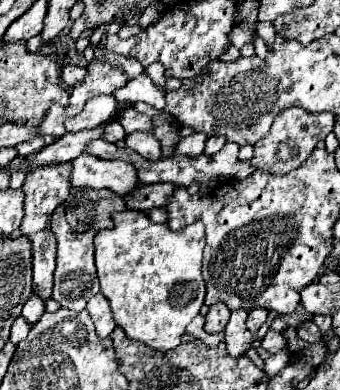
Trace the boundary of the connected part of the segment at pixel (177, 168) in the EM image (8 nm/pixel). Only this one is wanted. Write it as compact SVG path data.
M93 141L89 147L87 147L87 153L93 153L95 157L99 159L121 159L121 161L127 161L135 167L137 171L137 179L139 183L159 183L159 181L169 181L173 185L183 185L183 187L189 187L193 181L199 181L199 183L207 183L209 179L213 177L227 177L227 179L245 179L249 173L253 173L253 165L251 161L239 161L237 159L237 153L239 153L239 145L237 143L227 143L219 153L215 155L197 155L197 157L187 157L187 155L173 155L173 157L167 157L167 159L157 159L157 161L145 161L141 155L133 153L133 149L119 149L115 143L109 143L109 141Z

